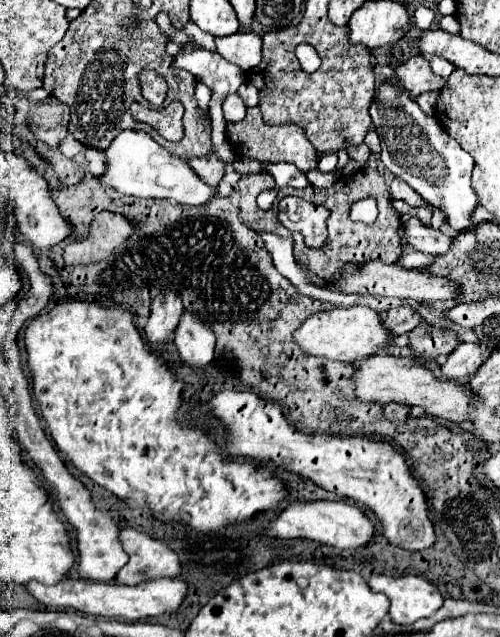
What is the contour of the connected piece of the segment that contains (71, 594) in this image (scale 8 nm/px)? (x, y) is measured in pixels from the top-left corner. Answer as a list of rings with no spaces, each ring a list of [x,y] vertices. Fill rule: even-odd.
[[[66,577],[56,585],[42,585],[42,583],[28,583],[30,593],[44,605],[54,609],[74,609],[84,611],[86,615],[110,617],[120,621],[136,621],[148,617],[160,617],[164,613],[176,613],[186,599],[188,585],[184,579],[162,579],[162,581],[144,581],[136,587],[118,585],[118,583],[94,583],[86,579],[72,579]]]

